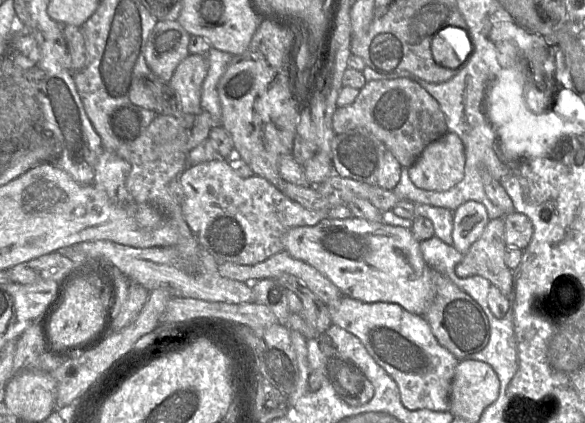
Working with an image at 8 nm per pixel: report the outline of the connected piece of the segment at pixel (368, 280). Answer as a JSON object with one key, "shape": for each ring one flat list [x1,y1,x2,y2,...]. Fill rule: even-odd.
{"shape":[[357,217,328,218,312,227,291,228,283,236,284,251,318,270,343,296,363,303,395,303,414,315,422,316,431,301,431,268,422,256,420,243,409,228,391,226,384,222,375,223]]}

